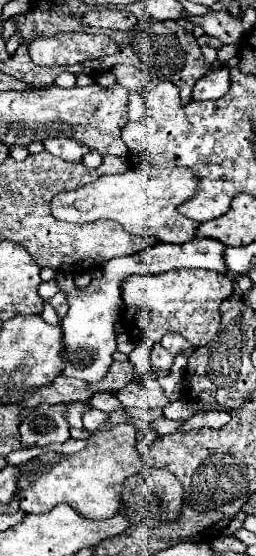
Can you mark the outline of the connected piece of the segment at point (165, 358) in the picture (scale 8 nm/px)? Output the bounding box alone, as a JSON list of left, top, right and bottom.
[152,344,174,370]

